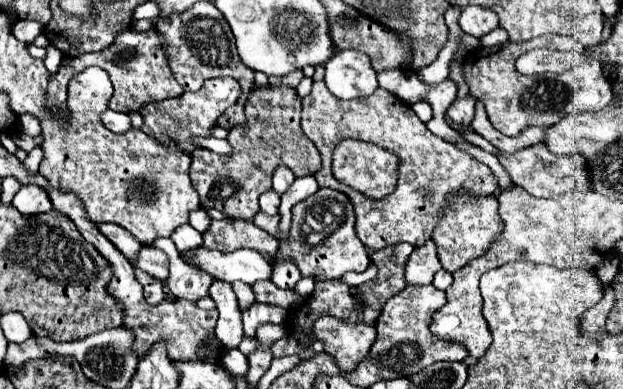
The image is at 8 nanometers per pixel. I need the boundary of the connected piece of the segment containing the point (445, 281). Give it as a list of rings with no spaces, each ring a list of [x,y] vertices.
[[[440,268],[440,270],[434,274],[432,284],[436,288],[445,291],[450,284],[452,284],[452,274],[450,274],[450,272],[446,272],[444,268]]]

